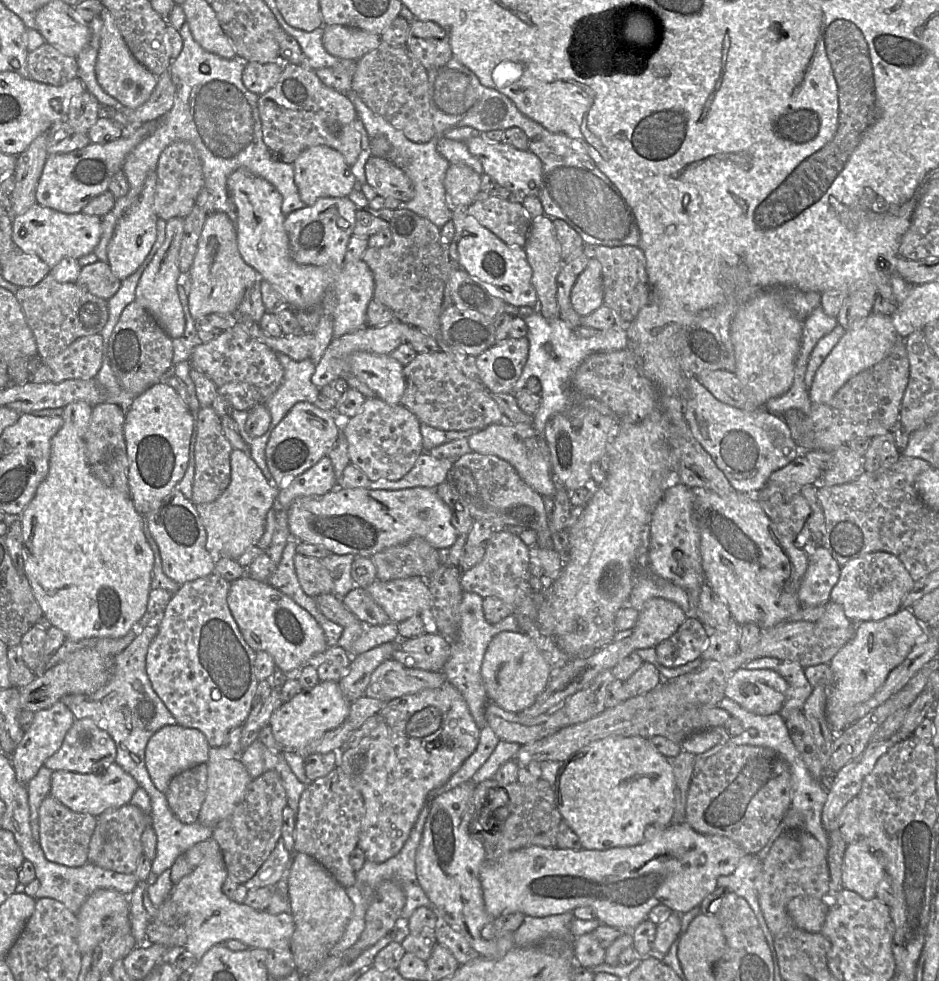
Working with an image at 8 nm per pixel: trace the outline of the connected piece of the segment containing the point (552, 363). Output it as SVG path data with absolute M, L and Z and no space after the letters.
M539 310L523 319L528 327L526 337L529 341L529 355L522 373L513 387L512 393L515 395L518 391L522 390L531 376L540 379L542 384L540 393L541 404L538 411L534 414L533 422L533 427L539 435L544 435L545 426L553 416L568 412L568 409L573 405L594 408L604 415L613 416L615 412L604 403L573 390L570 380L578 366L590 355L597 352L629 348L626 328L614 325L609 329L599 330L598 334L594 337L583 338L578 336L577 331L561 318L546 319Z

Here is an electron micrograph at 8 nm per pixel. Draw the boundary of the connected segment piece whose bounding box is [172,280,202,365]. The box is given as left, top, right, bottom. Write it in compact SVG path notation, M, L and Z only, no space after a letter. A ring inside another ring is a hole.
M179 280L177 291L184 311L186 325L183 335L172 339L174 348L172 363L175 365L184 360L190 361L194 347L202 343L198 336L198 324L189 311L188 294Z

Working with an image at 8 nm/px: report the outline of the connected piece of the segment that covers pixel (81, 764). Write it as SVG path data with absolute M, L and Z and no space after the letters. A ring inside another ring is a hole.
M90 718L75 720L67 732L60 749L49 757L44 766L50 770L81 774L101 773L116 759L116 744L111 736Z

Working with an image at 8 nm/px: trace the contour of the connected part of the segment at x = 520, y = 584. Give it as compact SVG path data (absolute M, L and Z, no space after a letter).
M504 530L495 533L487 540L485 547L482 560L463 573L460 580L461 587L464 591L476 593L482 598L494 596L516 609L533 591L529 583L532 576L529 571L529 547L519 536Z

